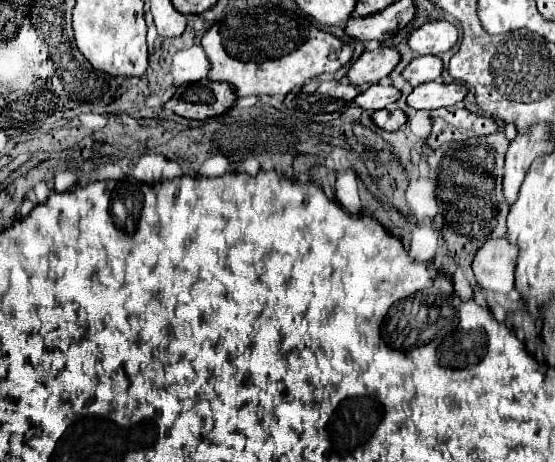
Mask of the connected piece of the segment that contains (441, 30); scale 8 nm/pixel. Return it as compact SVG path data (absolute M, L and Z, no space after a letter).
M431 20L411 32L407 44L415 56L441 54L455 46L457 28L447 20Z

